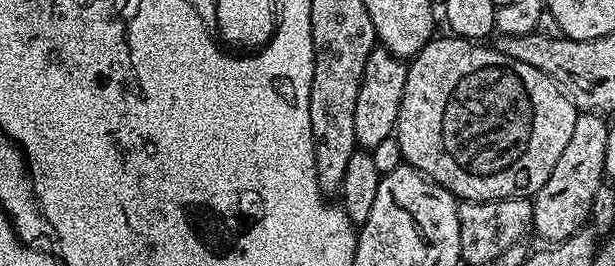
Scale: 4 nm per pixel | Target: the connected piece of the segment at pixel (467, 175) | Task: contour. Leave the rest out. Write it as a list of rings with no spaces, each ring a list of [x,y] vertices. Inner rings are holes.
[[[435,36],[426,43],[424,49],[409,59],[406,67],[406,79],[404,80],[404,96],[400,100],[400,112],[398,113],[398,124],[396,137],[405,165],[425,174],[431,182],[444,187],[446,191],[453,194],[455,199],[468,202],[495,202],[501,198],[530,198],[537,190],[543,188],[548,176],[552,175],[552,168],[556,160],[563,155],[568,140],[572,139],[572,130],[580,119],[579,111],[574,105],[558,91],[558,85],[552,81],[544,72],[532,68],[532,64],[524,64],[512,56],[503,54],[501,49],[494,50],[490,44],[479,44],[474,40],[467,40],[457,36]]]

